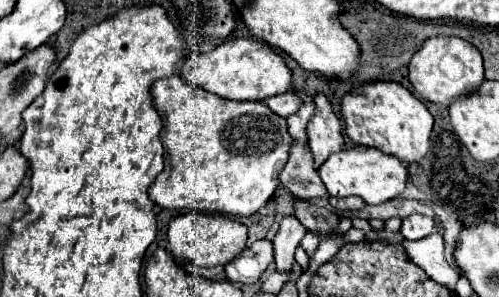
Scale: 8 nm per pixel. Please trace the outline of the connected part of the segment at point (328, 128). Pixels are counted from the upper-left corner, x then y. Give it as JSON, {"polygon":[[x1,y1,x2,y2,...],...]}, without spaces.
{"polygon":[[325,94,315,96,315,114,307,124,307,138,317,170,331,152,339,152,343,148,341,124]]}

